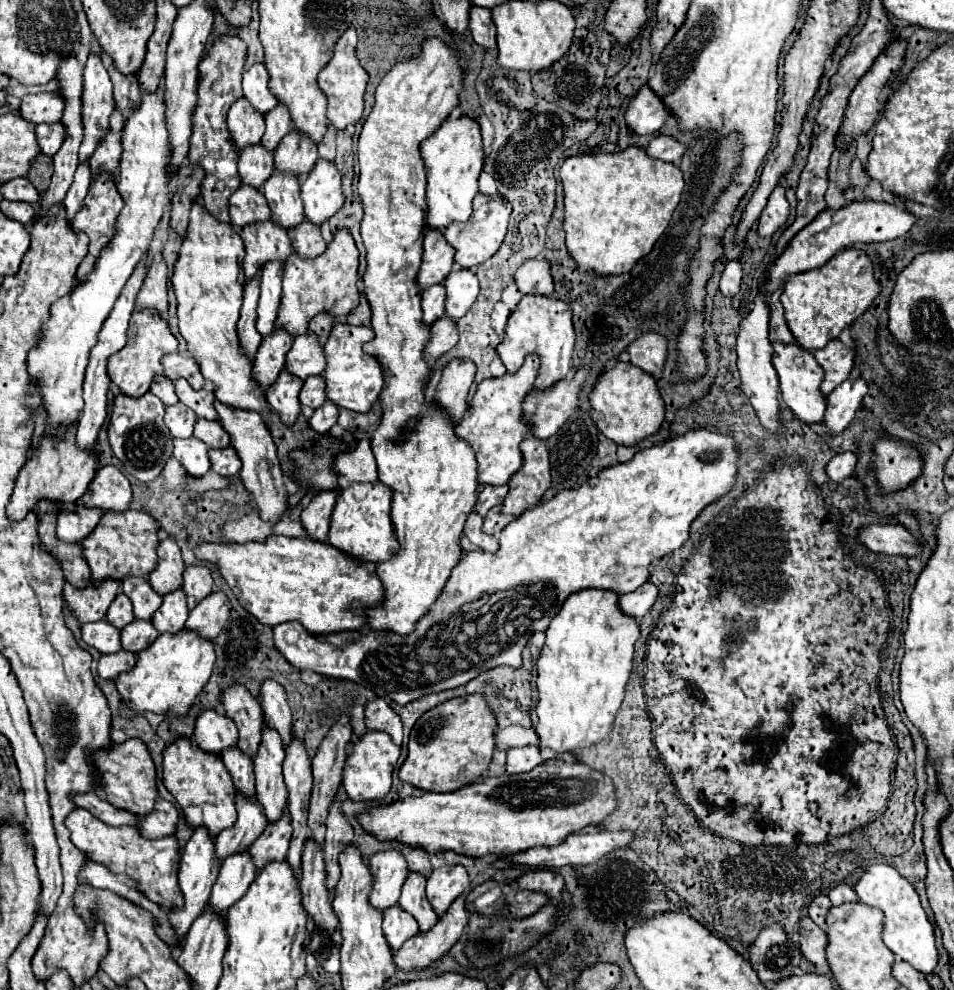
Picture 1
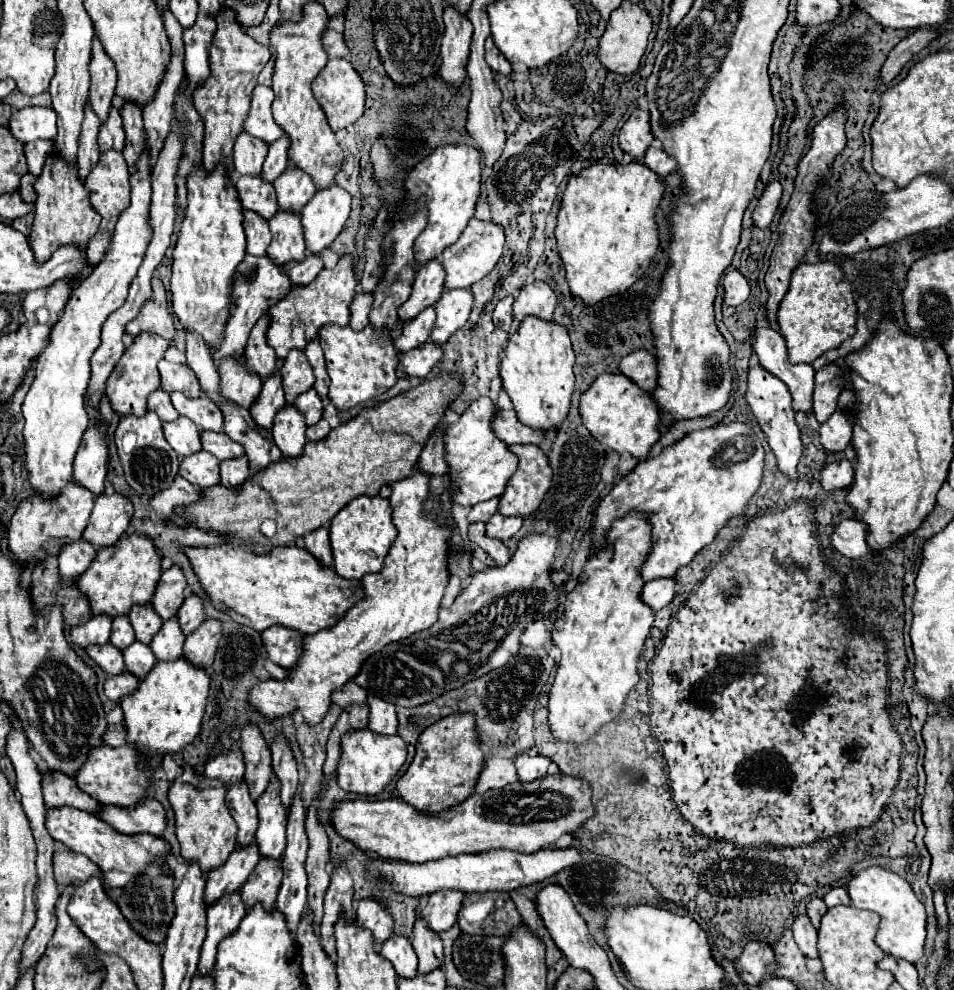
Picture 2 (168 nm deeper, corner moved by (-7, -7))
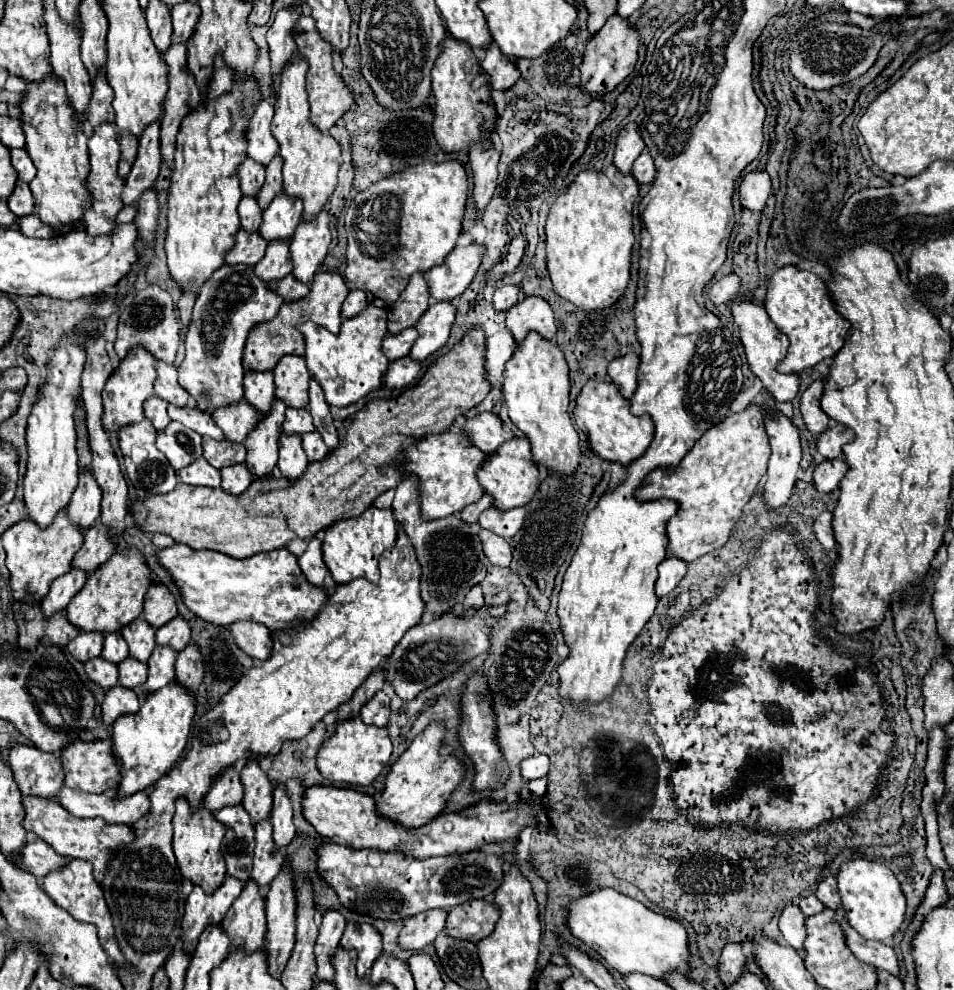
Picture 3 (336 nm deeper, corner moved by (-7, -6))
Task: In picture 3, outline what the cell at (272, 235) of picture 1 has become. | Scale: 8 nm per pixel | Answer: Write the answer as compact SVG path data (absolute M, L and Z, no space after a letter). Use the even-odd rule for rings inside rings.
M223 265L205 281L193 307L193 323L185 335L185 361L179 367L179 379L191 395L191 403L211 413L213 407L243 399L243 349L247 333L253 325L273 319L283 303L285 299L277 291L263 279L257 279L253 265Z

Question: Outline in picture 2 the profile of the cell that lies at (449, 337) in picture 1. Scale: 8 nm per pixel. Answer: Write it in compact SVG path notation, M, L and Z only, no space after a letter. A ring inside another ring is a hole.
M425 342L411 352L405 352L401 356L399 366L403 368L405 376L417 376L417 378L427 378L427 374L433 370L433 366L441 360L443 350L441 346L433 342Z

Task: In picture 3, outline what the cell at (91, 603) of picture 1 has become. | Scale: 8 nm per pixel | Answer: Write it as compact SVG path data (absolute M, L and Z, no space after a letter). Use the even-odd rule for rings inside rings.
M83 631L75 639L69 641L67 651L73 657L77 657L79 661L93 659L93 657L101 655L101 651L103 651L103 633L99 633L99 631L89 631L89 633Z

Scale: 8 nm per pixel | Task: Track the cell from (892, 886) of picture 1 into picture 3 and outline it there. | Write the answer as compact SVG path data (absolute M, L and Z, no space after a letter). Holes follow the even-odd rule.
M859 857L841 865L837 885L849 925L865 939L875 939L885 945L893 945L895 933L899 933L901 925L905 923L907 909L907 899L901 891L897 877L885 865Z

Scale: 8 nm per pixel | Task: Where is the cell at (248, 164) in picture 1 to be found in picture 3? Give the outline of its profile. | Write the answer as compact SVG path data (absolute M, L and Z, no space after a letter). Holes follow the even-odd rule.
M245 195L239 203L239 215L241 215L241 227L247 231L257 231L263 221L263 211L255 197Z

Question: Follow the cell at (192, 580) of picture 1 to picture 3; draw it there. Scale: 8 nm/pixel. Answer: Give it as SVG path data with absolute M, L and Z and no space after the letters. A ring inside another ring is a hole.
M177 615L165 627L157 629L157 645L171 645L175 651L181 651L191 641L191 625L185 617Z

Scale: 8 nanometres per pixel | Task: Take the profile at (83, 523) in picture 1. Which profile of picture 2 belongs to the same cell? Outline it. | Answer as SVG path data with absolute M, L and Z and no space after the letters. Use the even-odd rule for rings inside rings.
M85 540L71 542L67 548L63 548L59 554L61 582L75 582L89 568L95 554L97 548L93 548L93 544L87 544Z

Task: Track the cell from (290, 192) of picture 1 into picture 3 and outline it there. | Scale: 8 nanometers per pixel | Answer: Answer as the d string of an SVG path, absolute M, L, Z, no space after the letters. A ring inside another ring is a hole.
M289 239L269 241L265 257L255 265L255 271L263 281L269 283L269 281L281 279L281 277L285 277L285 275L289 275L293 271L289 243L291 243Z

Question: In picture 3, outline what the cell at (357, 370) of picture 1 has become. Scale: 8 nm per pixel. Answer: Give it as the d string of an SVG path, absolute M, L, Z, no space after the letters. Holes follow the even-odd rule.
M351 291L343 303L343 325L337 335L327 331L325 327L307 321L301 325L301 331L305 335L305 361L313 377L323 387L325 399L329 405L335 407L347 407L361 397L369 395L371 391L377 391L383 387L385 373L389 367L389 359L385 357L381 343L387 337L387 311L379 309L375 305L367 303L365 291ZM367 307L367 309L365 309ZM357 315L357 317L355 317ZM353 317L353 319L351 319Z

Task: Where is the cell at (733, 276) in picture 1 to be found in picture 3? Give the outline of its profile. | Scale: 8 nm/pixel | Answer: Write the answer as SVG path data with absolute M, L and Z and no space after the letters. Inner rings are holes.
M731 273L723 279L719 279L711 289L709 289L709 297L715 305L723 305L723 303L731 303L739 297L741 293L741 279Z

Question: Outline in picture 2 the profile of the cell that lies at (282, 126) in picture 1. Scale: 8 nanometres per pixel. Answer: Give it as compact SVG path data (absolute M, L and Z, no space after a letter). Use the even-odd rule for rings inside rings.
M281 136L277 142L273 142L269 146L269 154L265 158L265 164L263 164L263 180L267 182L275 182L275 178L281 176L281 172L285 172L287 164L289 164L289 158L287 158L287 152L289 152L289 138L287 136Z

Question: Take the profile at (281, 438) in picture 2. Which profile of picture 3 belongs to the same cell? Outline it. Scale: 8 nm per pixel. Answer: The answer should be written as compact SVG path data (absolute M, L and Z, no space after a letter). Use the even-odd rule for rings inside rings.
M283 433L279 439L279 463L281 475L287 479L297 479L307 469L307 455L301 447L301 435L287 435Z

